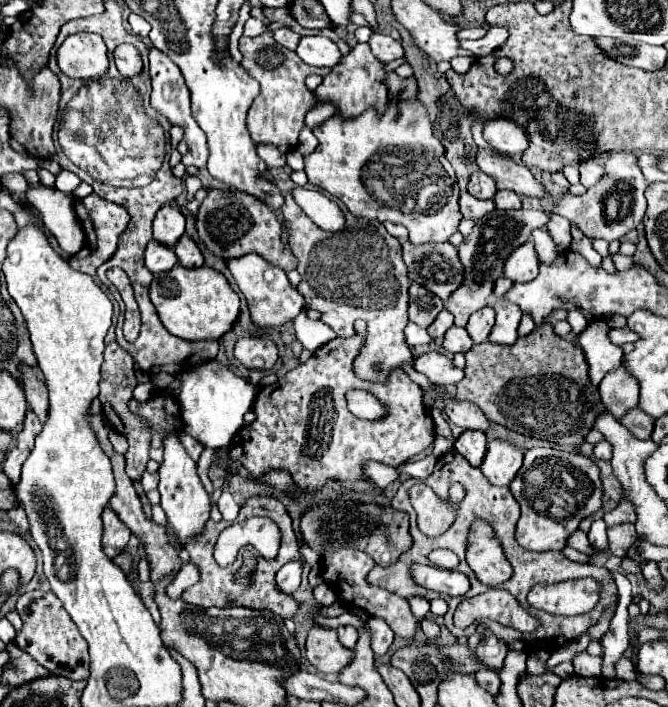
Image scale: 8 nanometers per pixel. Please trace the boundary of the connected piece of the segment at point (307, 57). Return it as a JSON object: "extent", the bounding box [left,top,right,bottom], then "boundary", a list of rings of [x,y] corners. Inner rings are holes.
{"extent":[296,35,342,67],"boundary":[[[316,35],[316,37],[302,37],[296,49],[298,57],[312,65],[312,67],[330,67],[338,65],[338,61],[342,61],[342,53],[336,47],[336,43],[332,43],[328,37]]]}

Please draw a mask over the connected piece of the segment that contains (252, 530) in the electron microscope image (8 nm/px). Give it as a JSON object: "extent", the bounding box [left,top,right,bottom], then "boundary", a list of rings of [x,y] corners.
{"extent":[214,517,280,567],"boundary":[[[250,517],[240,523],[232,523],[218,537],[214,557],[218,565],[228,567],[236,561],[244,547],[252,547],[264,559],[274,559],[280,549],[280,529],[268,517]]]}

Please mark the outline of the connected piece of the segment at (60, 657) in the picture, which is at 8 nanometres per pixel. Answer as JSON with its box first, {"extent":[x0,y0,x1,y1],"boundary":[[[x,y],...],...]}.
{"extent":[14,591,90,679],"boundary":[[[28,591],[18,597],[16,611],[24,621],[22,631],[16,635],[14,643],[32,655],[42,667],[50,669],[54,675],[62,675],[68,679],[86,679],[90,675],[90,657],[86,649],[86,641],[78,633],[78,627],[66,613],[62,601],[54,597],[52,591]]]}

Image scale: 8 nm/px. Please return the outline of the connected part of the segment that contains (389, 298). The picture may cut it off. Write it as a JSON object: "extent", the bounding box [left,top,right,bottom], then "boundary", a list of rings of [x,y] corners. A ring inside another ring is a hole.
{"extent":[274,179,414,381],"boundary":[[[274,179],[274,185],[278,185],[280,193],[284,195],[284,205],[282,205],[280,213],[284,217],[288,233],[290,233],[290,249],[294,251],[294,255],[300,261],[300,269],[298,271],[302,275],[302,281],[298,285],[298,291],[302,293],[302,297],[306,301],[306,307],[314,309],[314,311],[320,311],[322,313],[322,321],[326,325],[330,325],[336,331],[338,337],[350,337],[354,333],[354,321],[356,319],[364,319],[368,323],[368,341],[366,341],[366,347],[362,349],[362,355],[354,361],[356,375],[362,377],[362,379],[370,379],[370,381],[384,381],[380,377],[382,371],[388,377],[392,367],[400,367],[404,361],[414,361],[414,355],[412,355],[410,347],[406,345],[404,333],[402,333],[402,329],[408,323],[408,287],[410,287],[410,279],[406,275],[406,265],[402,261],[400,241],[396,237],[392,237],[380,221],[370,221],[370,219],[358,219],[358,217],[354,217],[341,201],[336,201],[331,195],[328,195],[328,197],[334,203],[338,203],[344,213],[344,217],[346,217],[346,225],[344,225],[342,231],[328,233],[328,231],[320,229],[294,203],[294,199],[292,199],[294,183],[290,179],[286,179],[286,181]]]}

